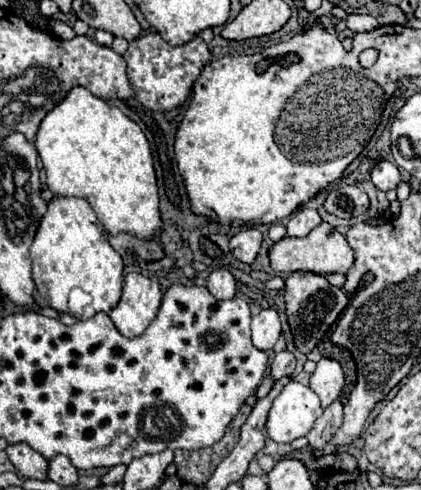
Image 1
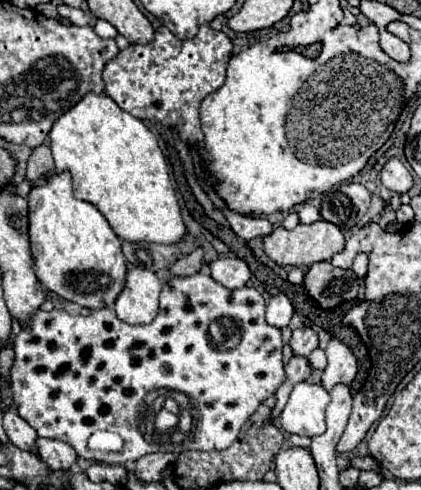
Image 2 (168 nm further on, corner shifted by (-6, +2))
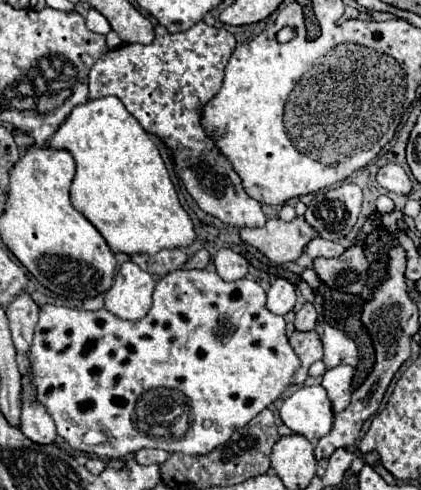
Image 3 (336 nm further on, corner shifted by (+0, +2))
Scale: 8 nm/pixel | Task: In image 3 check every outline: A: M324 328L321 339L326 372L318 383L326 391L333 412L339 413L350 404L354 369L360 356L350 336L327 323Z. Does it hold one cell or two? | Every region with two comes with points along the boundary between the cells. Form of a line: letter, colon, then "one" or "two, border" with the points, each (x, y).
A: two, border (354, 368), (350, 365), (340, 364), (326, 370)

